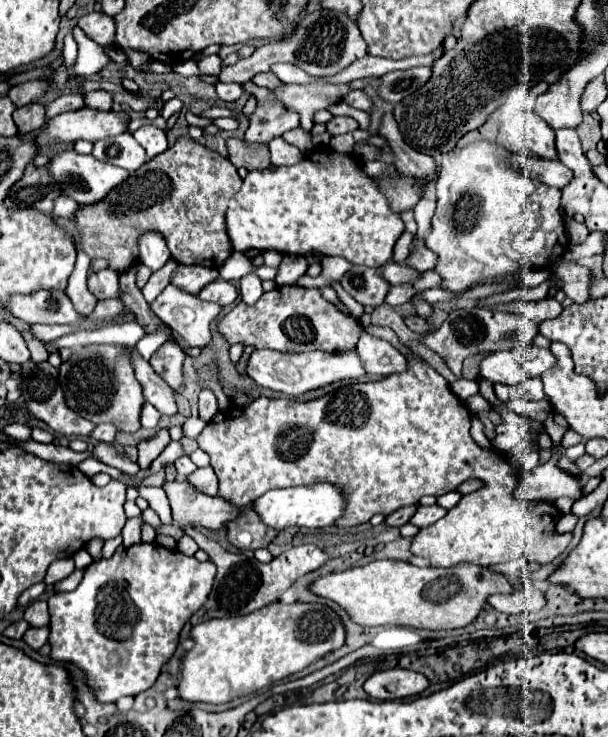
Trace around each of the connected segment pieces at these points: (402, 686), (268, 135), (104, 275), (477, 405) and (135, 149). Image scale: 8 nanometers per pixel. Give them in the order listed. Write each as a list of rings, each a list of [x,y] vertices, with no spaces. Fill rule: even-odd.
[[[404,668],[376,672],[364,684],[364,690],[378,700],[402,700],[422,694],[426,688],[428,688],[428,678],[424,674]]]
[[[252,81],[246,82],[242,87],[246,92],[252,92],[260,100],[254,114],[250,116],[250,126],[244,134],[246,142],[268,144],[270,140],[274,140],[274,138],[282,136],[284,132],[298,126],[300,118],[296,116],[296,112],[290,112],[280,102],[276,102],[272,98],[270,90],[260,88]]]
[[[100,270],[96,274],[88,276],[88,290],[98,298],[98,300],[108,300],[108,298],[120,298],[120,284],[118,284],[118,274],[114,270]]]
[[[480,394],[470,396],[470,398],[466,400],[466,404],[468,404],[468,408],[470,408],[472,414],[478,414],[482,411],[488,411],[491,409],[489,402],[480,396]]]
[[[128,132],[112,136],[112,138],[98,140],[94,144],[92,156],[102,160],[102,162],[120,166],[120,168],[124,168],[128,172],[136,172],[144,162],[148,162],[146,150]]]

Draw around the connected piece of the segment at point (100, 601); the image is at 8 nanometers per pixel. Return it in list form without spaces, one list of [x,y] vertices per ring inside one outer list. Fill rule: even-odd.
[[[146,542],[114,552],[108,560],[92,562],[84,568],[82,582],[76,590],[56,592],[48,598],[50,658],[76,664],[84,672],[94,698],[102,704],[116,702],[122,696],[136,696],[156,682],[162,666],[178,646],[182,626],[206,602],[214,576],[216,566],[212,562],[198,562],[194,556]]]

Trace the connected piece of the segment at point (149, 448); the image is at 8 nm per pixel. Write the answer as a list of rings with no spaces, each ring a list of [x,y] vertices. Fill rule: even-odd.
[[[160,430],[154,438],[140,442],[138,444],[138,460],[136,460],[140,470],[148,470],[150,464],[154,462],[154,458],[168,446],[168,442],[170,442],[168,430]]]

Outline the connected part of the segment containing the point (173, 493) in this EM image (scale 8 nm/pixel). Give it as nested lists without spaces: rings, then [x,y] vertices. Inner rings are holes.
[[[174,480],[162,486],[168,494],[174,522],[178,526],[204,526],[210,530],[224,528],[232,518],[238,516],[238,508],[234,508],[224,498],[210,498],[190,486],[186,480]]]

